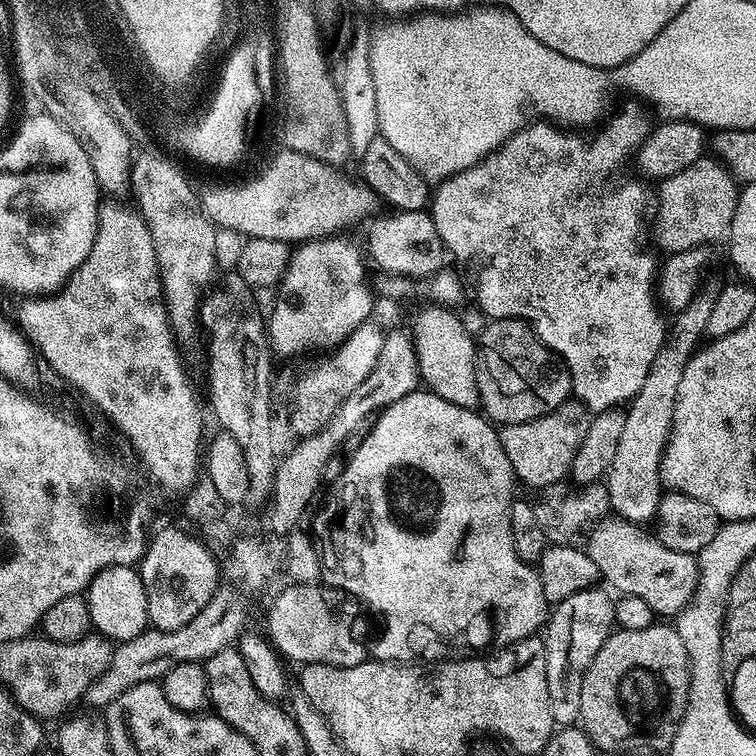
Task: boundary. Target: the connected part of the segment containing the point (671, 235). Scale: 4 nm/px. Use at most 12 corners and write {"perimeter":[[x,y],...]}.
{"perimeter":[[704,154],[661,179],[664,254],[727,237],[738,182]]}

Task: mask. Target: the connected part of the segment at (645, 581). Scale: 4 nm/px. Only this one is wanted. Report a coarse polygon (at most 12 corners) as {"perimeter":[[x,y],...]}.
{"perimeter":[[605,518],[586,551],[617,593],[672,618],[700,565],[646,528]]}

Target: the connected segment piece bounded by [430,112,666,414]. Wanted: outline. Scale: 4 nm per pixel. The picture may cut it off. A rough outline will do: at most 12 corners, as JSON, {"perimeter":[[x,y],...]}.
{"perimeter":[[548,122],[439,181],[445,246],[489,256],[592,414],[664,342],[643,186],[584,196],[650,124]]}

